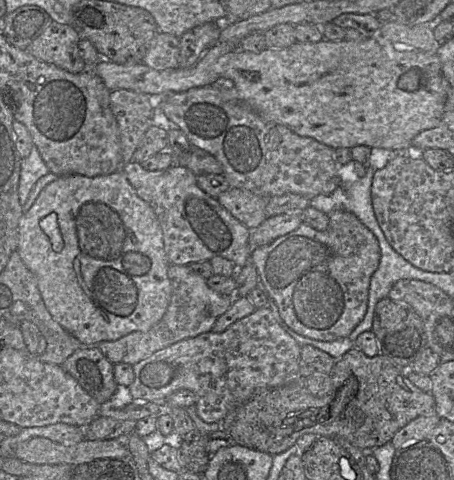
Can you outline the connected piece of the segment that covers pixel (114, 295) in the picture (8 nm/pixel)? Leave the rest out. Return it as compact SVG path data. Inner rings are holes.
M121 170L109 175L95 177L84 175L59 176L57 180L48 184L38 195L31 208L24 212L20 218L16 251L23 263L36 277L40 295L52 318L77 338L83 346L96 346L102 341L115 341L131 332L149 330L161 320L171 299L172 284L168 277L170 262L164 249L160 222L153 208L137 195Z

